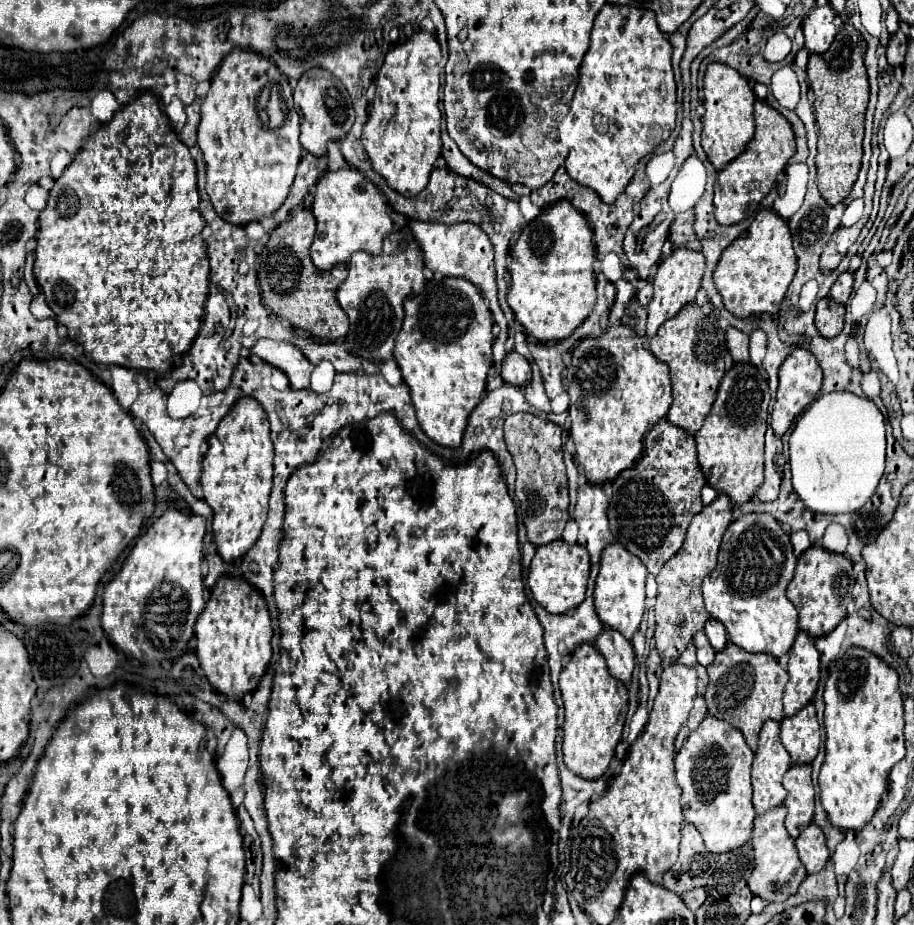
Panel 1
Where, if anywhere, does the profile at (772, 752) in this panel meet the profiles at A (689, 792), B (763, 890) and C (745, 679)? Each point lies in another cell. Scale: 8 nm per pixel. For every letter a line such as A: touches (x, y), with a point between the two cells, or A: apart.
A: touches (751, 784)
B: touches (770, 808)
C: touches (761, 729)

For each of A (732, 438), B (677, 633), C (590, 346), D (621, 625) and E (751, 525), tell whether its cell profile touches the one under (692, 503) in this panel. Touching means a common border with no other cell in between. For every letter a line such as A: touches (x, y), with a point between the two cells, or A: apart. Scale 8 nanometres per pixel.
A: touches (697, 460)
B: touches (683, 540)
C: touches (642, 450)
D: touches (633, 554)
E: apart

